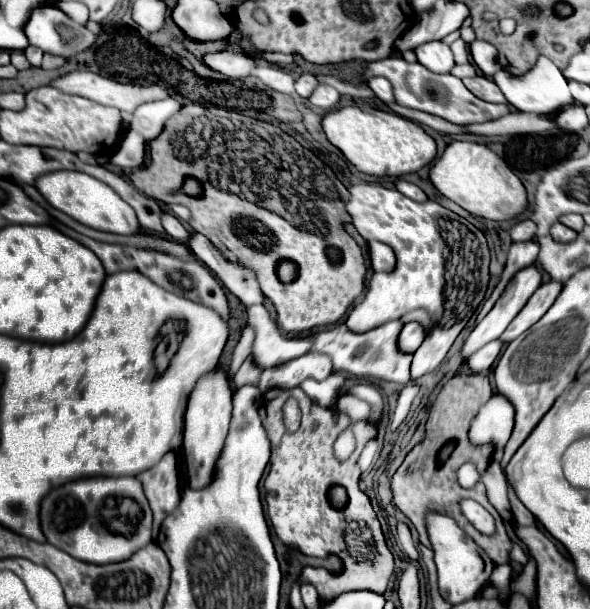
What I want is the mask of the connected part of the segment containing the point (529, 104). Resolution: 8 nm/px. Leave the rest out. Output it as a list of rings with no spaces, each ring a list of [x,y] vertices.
[[[544,56],[538,58],[538,62],[524,74],[524,76],[512,76],[506,70],[500,70],[494,74],[494,82],[500,86],[504,92],[506,100],[522,110],[522,112],[536,112],[536,114],[554,114],[560,108],[568,106],[574,102],[570,90],[568,90],[568,80],[562,76],[562,72],[556,68],[556,64]]]

